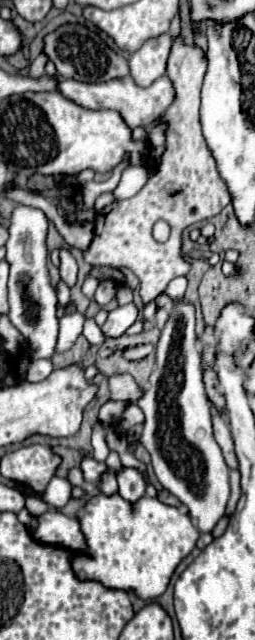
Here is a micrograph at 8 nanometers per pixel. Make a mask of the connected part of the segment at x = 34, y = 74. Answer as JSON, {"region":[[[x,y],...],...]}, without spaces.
{"region":[[[41,52],[30,64],[27,76],[29,76],[29,78],[33,78],[33,80],[37,80],[37,78],[43,78],[43,76],[45,76],[45,64],[47,61],[47,56],[44,52]]]}

